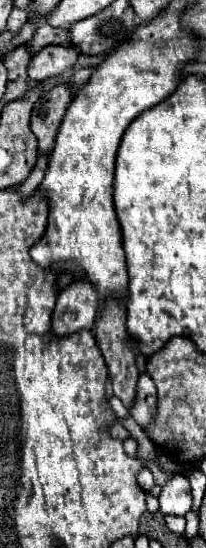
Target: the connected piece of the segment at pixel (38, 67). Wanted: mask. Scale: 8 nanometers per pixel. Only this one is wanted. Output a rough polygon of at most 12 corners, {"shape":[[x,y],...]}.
{"shape":[[43,47],[27,73],[33,81],[55,77],[77,63],[77,49]]}

